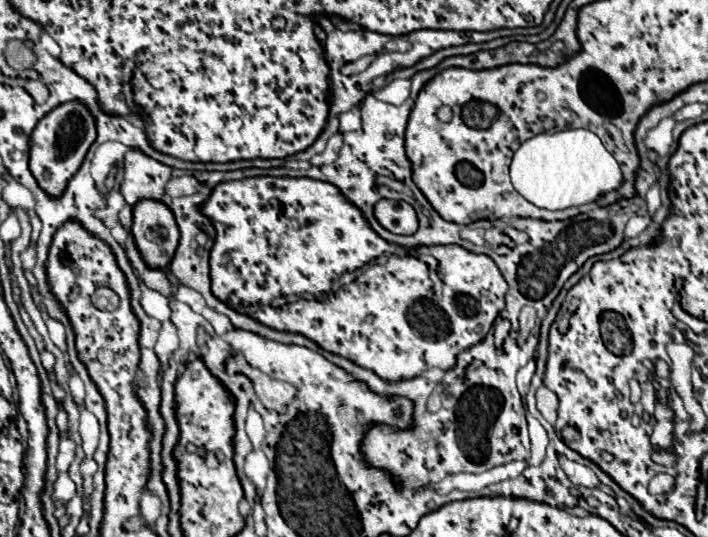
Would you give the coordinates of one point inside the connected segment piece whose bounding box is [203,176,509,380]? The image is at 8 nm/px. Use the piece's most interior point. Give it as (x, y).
(390, 319)

